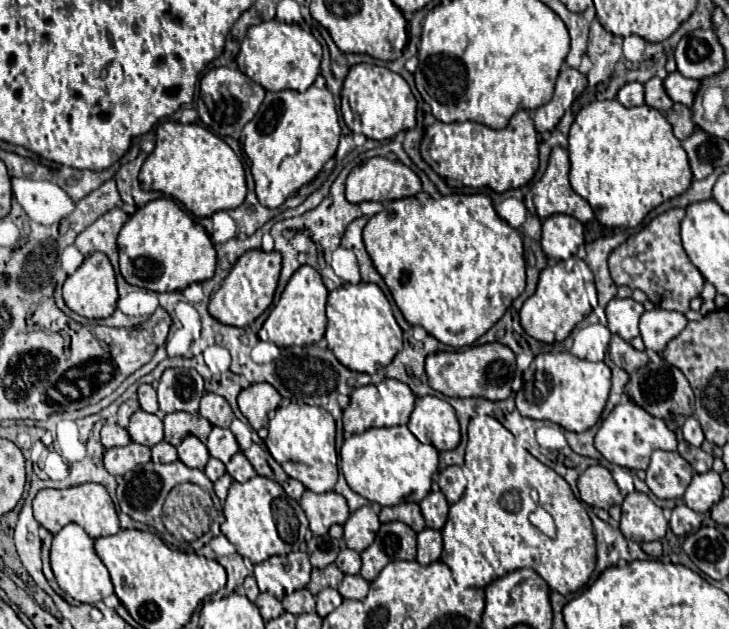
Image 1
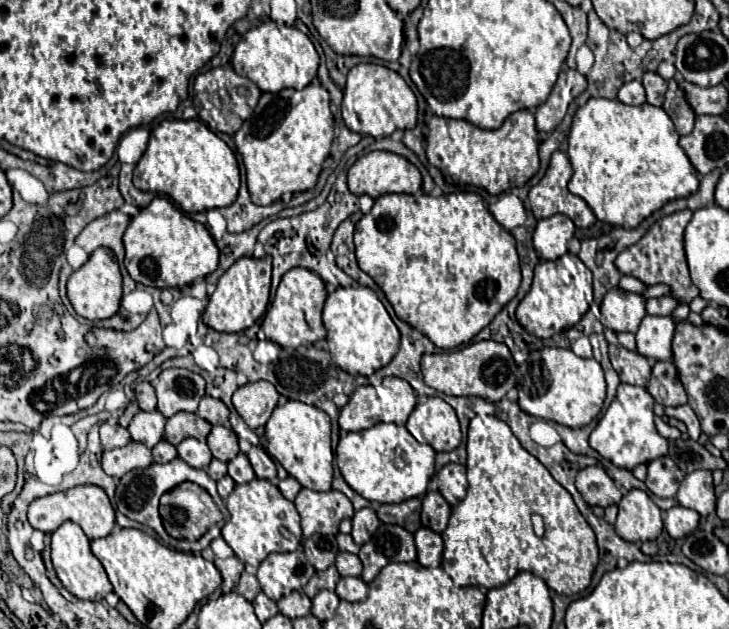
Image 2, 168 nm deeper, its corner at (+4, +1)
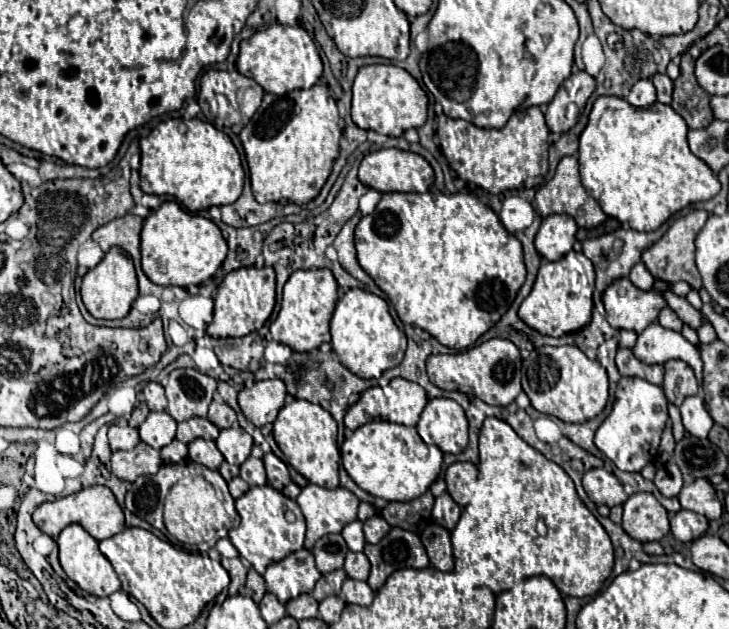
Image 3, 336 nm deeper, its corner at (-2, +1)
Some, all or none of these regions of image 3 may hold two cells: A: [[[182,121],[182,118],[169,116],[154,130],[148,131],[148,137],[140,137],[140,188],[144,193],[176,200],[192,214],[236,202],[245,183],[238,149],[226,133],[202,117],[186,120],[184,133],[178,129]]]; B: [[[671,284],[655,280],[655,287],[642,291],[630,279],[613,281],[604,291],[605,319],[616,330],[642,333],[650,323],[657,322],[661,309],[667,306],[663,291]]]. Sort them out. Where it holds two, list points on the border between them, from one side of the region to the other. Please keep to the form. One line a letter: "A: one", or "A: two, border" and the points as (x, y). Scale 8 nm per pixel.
A: one
B: one

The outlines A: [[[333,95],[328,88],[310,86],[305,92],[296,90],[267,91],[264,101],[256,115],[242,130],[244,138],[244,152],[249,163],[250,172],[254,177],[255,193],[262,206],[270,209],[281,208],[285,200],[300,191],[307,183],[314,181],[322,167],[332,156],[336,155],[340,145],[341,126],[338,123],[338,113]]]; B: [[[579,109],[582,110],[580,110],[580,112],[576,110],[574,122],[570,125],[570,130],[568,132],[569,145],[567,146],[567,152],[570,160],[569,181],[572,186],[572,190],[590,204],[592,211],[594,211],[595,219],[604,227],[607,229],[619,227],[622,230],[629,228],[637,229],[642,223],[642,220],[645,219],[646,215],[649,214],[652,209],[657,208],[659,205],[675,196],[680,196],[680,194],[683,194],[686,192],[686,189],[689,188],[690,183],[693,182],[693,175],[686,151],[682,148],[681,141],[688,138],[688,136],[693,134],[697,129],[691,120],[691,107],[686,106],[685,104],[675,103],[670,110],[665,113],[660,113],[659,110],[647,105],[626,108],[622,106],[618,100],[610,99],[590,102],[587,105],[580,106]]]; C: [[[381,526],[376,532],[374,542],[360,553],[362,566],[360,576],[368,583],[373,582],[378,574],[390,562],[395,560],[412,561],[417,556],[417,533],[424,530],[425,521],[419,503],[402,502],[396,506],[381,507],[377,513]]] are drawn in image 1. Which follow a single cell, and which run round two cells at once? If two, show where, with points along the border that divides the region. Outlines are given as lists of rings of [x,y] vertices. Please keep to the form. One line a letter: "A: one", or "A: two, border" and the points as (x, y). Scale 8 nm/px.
A: one
B: two, border (663, 113), (663, 116), (672, 128), (672, 133), (680, 141)
C: two, border (381, 524), (392, 520), (403, 521), (417, 532)

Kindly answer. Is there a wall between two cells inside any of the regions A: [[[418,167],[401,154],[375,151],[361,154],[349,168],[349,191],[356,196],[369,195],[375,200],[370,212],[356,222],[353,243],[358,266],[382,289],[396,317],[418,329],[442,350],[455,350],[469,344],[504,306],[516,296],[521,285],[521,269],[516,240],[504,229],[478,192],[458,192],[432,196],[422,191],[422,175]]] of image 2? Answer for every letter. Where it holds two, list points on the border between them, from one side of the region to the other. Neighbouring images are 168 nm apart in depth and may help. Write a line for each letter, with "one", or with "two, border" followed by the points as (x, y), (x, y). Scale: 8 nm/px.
A: two, border (421, 191), (411, 194), (387, 192), (374, 199)

